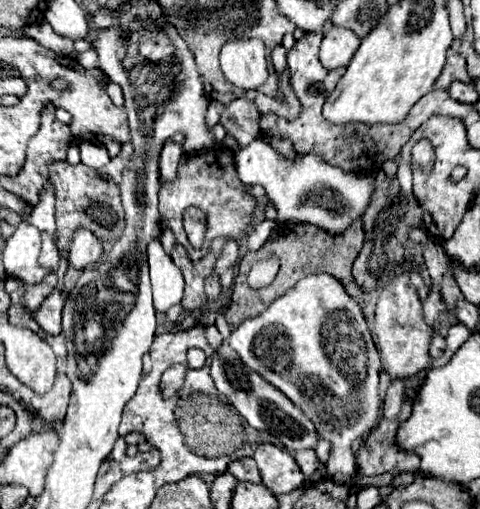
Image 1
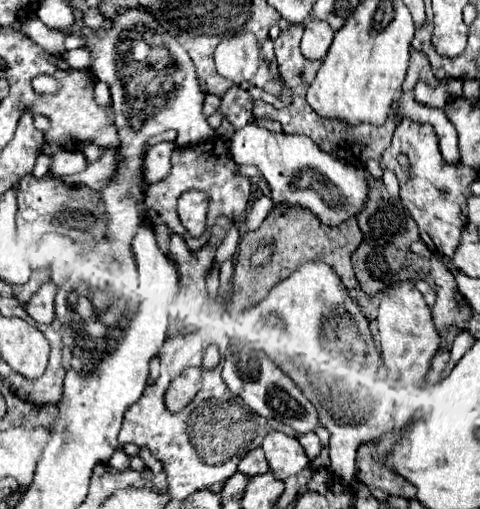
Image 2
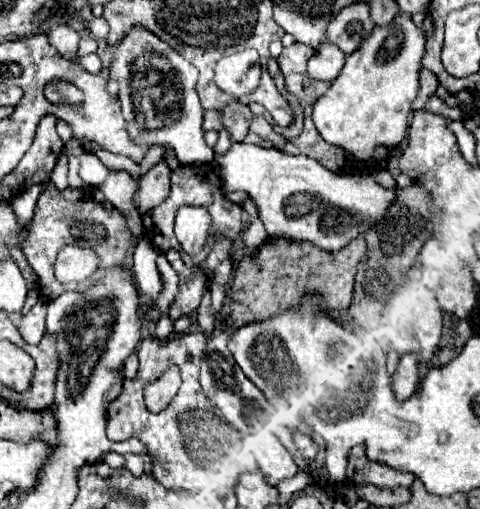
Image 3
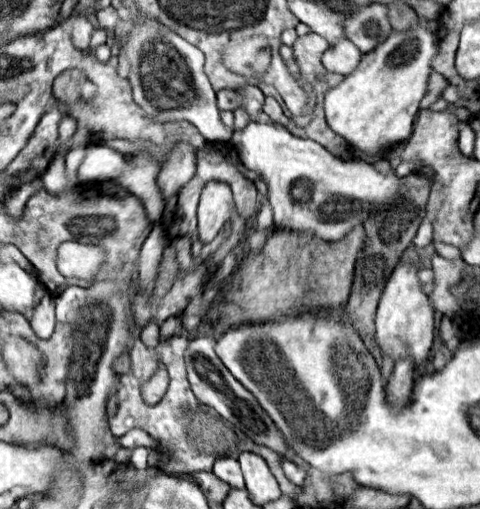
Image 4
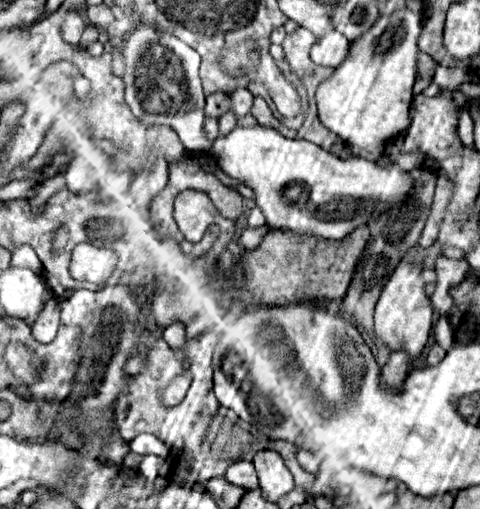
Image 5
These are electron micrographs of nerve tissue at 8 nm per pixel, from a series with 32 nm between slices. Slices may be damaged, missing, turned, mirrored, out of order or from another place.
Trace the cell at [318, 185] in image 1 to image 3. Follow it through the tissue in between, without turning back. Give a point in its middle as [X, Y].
[296, 198]

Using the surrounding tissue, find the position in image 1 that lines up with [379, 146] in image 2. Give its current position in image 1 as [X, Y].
[398, 142]

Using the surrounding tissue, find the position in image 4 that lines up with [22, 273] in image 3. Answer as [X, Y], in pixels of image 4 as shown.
[24, 269]

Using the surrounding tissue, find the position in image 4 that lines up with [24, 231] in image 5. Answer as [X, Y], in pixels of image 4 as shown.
[5, 232]

